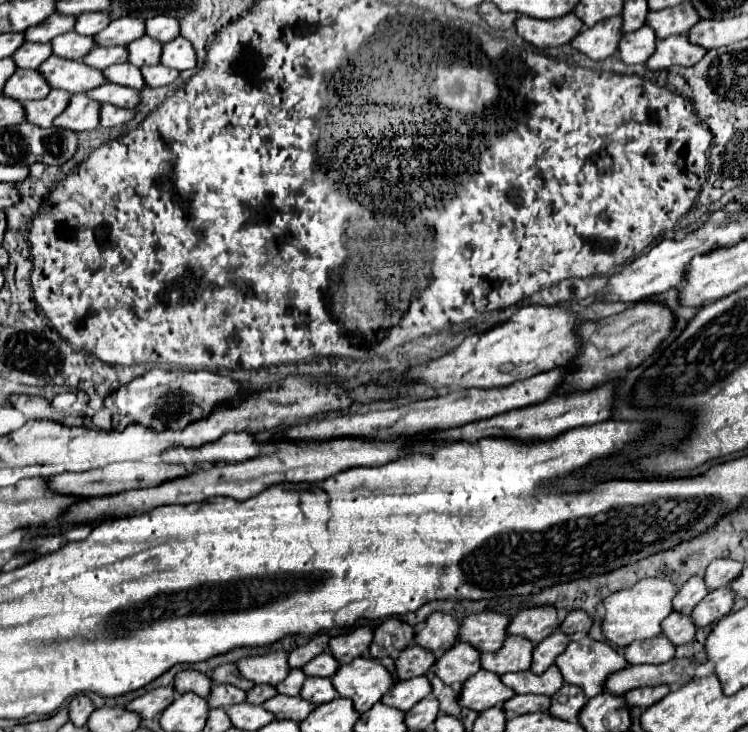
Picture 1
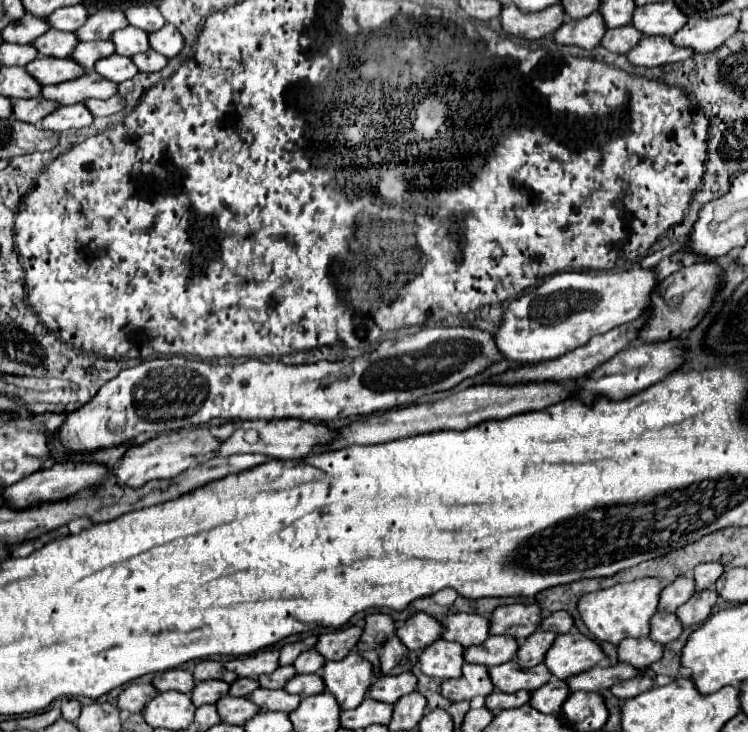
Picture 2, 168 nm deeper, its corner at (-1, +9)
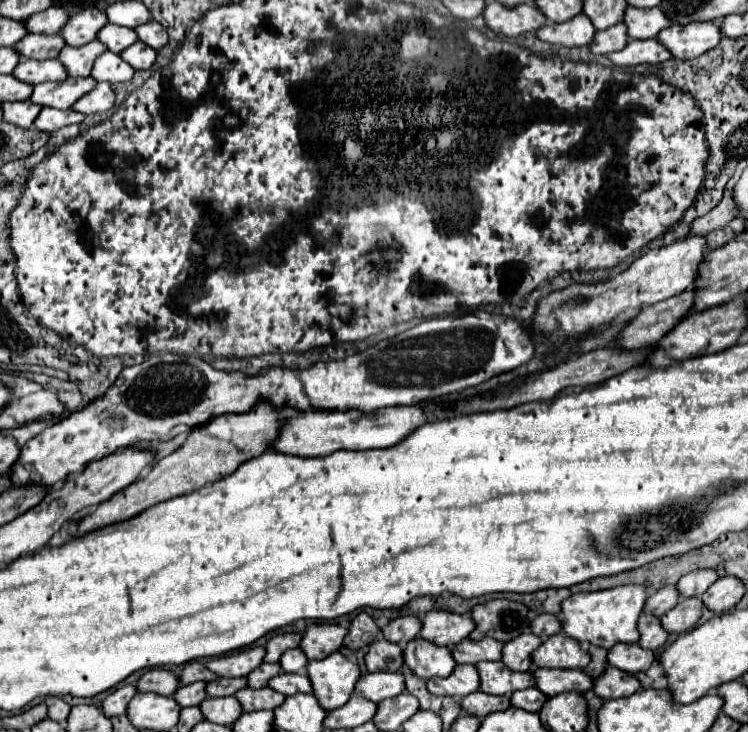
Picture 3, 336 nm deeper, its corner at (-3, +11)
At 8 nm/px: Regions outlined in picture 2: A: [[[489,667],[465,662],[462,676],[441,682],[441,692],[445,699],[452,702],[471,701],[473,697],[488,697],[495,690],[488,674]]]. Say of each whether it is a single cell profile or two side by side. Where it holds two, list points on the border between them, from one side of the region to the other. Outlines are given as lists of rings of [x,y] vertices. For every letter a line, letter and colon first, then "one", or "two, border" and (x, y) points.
A: one

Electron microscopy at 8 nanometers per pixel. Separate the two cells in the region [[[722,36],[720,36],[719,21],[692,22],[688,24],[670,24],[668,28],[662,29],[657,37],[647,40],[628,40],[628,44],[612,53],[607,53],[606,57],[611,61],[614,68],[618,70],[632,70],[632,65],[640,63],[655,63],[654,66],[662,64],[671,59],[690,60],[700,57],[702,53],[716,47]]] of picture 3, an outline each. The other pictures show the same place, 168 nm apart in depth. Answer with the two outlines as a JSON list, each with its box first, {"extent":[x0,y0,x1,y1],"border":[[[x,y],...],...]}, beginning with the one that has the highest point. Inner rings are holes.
[{"extent":[655,21,722,60],"border":[[[706,21],[670,24],[655,38],[668,49],[671,59],[690,60],[716,47],[722,36],[719,21]]]},{"extent":[607,38,671,70],"border":[[[656,38],[647,40],[628,40],[628,44],[612,53],[607,53],[607,59],[611,61],[614,68],[618,70],[632,70],[632,65],[640,65],[640,63],[655,63],[654,66],[671,60],[671,53],[661,45]]]}]

